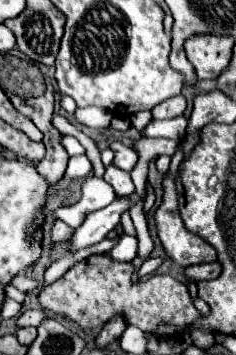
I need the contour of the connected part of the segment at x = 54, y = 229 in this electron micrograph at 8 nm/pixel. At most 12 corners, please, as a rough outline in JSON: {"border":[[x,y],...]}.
{"border":[[55,220],[51,226],[51,238],[67,240],[71,228]]}

